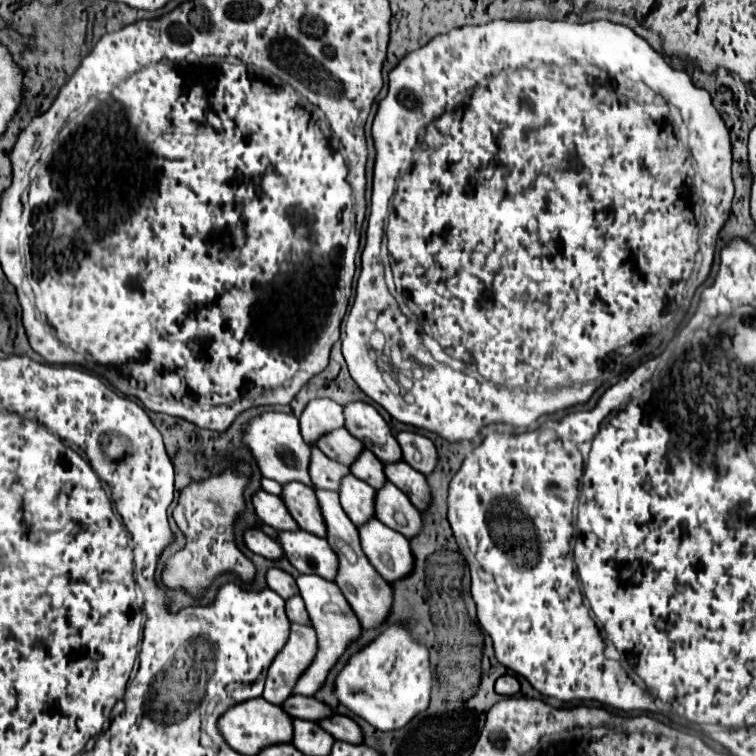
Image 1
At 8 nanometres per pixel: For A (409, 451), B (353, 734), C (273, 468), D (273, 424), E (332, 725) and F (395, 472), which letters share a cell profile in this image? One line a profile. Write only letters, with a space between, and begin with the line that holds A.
A
B E
C D
F

